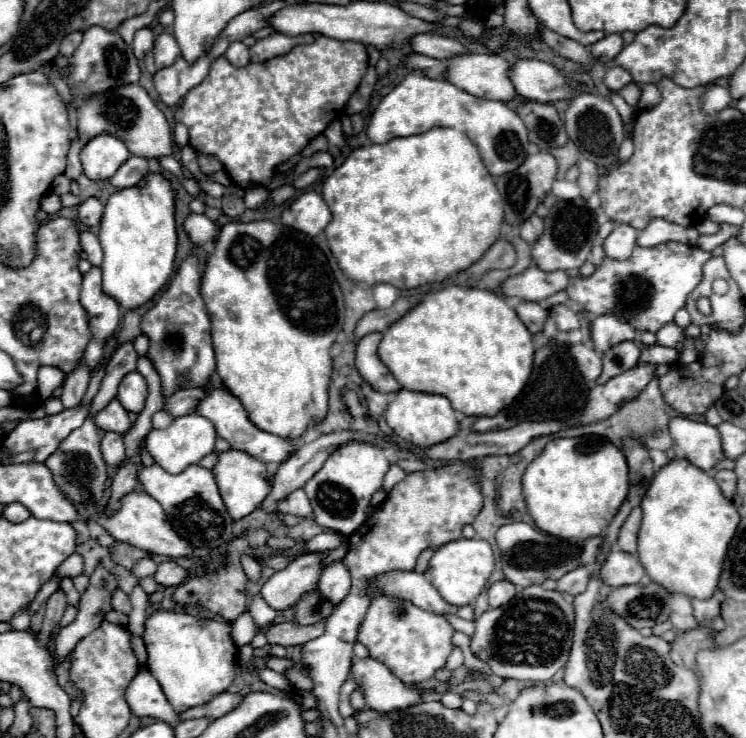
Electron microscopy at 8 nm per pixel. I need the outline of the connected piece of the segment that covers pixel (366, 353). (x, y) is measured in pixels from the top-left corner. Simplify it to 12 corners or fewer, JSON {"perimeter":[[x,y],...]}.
{"perimeter":[[381,334],[359,340],[355,366],[377,392],[399,392],[401,386],[379,360]]}

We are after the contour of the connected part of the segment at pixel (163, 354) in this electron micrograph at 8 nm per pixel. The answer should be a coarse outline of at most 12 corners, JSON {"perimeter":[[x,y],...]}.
{"perimeter":[[189,256],[141,320],[165,398],[215,372]]}

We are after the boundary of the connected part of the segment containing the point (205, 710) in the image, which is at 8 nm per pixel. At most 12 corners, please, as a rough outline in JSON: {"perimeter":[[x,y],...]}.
{"perimeter":[[221,692],[211,702],[189,708],[181,720],[221,718],[241,704],[243,696]]}

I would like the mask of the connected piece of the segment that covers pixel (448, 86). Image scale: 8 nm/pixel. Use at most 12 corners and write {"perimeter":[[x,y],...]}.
{"perimeter":[[407,74],[375,108],[375,144],[463,130],[493,176],[527,156],[503,102]]}

